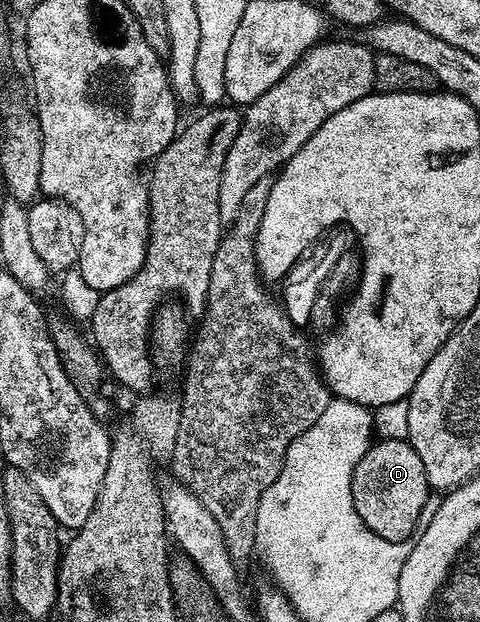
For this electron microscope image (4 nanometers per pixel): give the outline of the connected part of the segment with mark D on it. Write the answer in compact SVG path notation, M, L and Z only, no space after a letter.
M379 438L371 442L364 457L360 457L354 467L352 501L356 505L356 513L360 513L364 525L368 525L376 537L384 537L384 541L401 543L409 540L416 517L431 492L424 465L416 449L412 449L405 439Z

